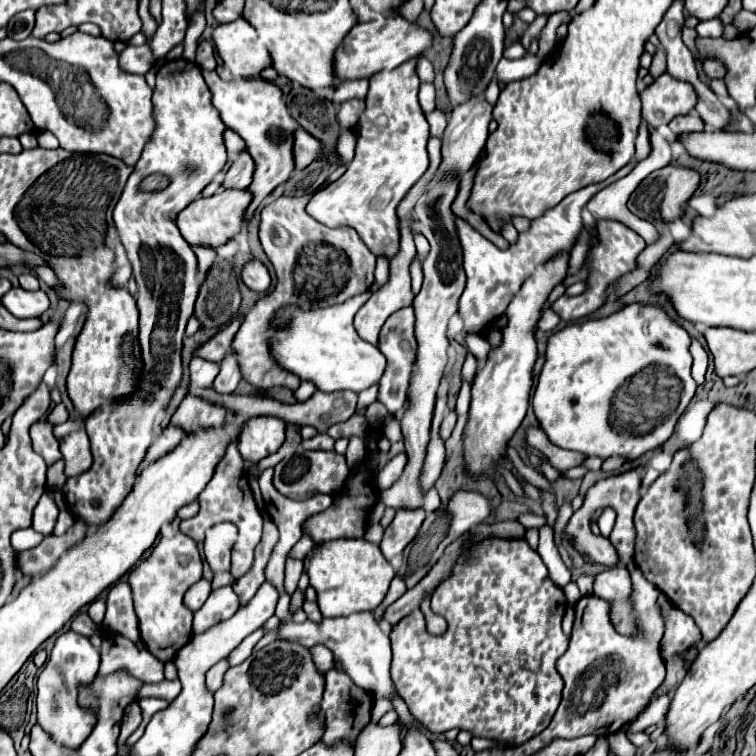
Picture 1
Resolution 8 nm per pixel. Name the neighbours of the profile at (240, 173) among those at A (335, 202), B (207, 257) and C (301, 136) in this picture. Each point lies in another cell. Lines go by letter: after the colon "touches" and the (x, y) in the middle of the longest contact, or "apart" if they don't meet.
A: apart
B: apart
C: apart

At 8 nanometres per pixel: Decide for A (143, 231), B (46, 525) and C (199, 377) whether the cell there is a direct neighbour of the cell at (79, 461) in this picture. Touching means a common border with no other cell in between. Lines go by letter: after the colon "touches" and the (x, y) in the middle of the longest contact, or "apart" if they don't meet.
A: touches (90, 452)
B: apart
C: apart

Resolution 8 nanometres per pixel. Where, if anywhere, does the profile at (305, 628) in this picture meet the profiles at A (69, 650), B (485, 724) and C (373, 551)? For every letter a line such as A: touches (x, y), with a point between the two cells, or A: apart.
A: apart
B: touches (391, 662)
C: touches (349, 614)

